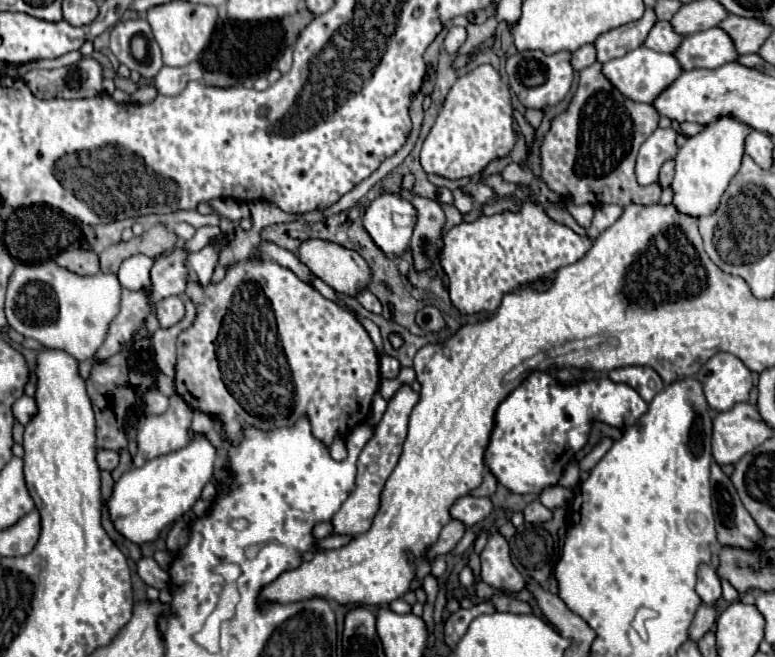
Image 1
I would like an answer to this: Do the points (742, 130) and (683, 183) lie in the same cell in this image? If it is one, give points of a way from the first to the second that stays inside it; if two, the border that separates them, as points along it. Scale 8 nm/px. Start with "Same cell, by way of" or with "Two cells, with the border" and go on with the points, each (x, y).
Same cell, by way of (701, 173)

